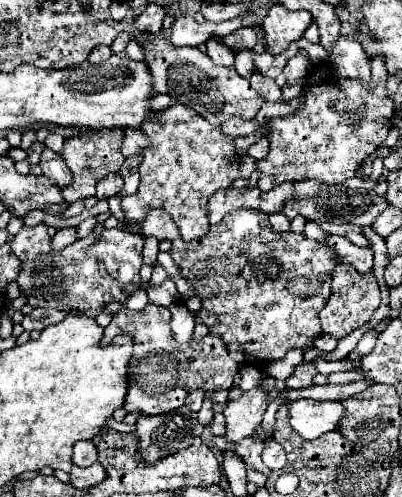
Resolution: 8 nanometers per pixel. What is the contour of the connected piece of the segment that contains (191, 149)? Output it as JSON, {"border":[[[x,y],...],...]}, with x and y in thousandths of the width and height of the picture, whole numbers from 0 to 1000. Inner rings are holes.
{"border":[[[430,209],[396,225],[386,245],[366,245],[351,262],[376,278],[376,294],[361,302],[346,350],[346,382],[331,394],[301,394],[311,419],[311,443],[351,455],[371,423],[410,423],[460,487],[495,483],[520,463],[515,447],[515,398],[545,378],[575,378],[595,350],[595,314],[585,306],[585,282],[550,266],[550,254],[530,254],[505,233],[480,229],[455,209]]]}

